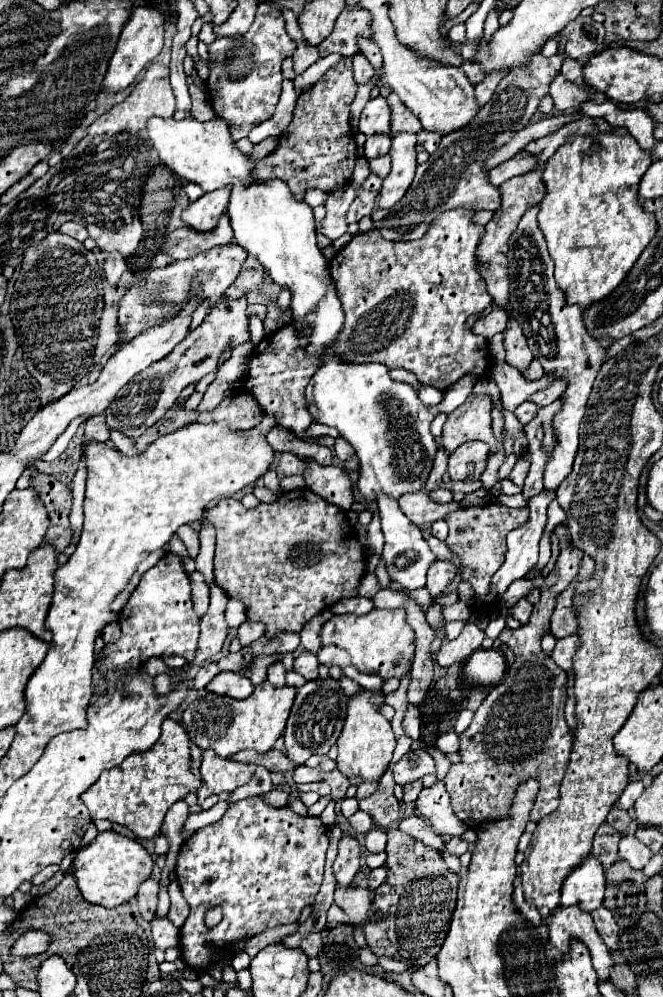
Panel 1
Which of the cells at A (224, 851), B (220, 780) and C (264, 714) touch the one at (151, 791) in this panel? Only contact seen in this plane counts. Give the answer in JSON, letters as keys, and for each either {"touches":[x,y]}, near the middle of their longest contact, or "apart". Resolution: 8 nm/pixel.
{"A":"apart","B":{"touches":[201,785]},"C":{"touches":[185,732]}}

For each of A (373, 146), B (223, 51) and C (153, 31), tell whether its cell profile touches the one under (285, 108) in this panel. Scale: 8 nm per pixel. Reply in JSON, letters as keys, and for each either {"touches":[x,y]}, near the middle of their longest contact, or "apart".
{"A":"apart","B":{"touches":[273,111]},"C":"apart"}

